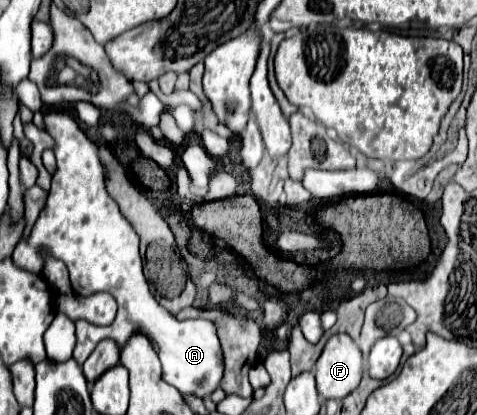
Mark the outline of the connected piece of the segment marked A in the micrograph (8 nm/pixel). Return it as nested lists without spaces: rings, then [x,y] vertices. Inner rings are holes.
[[[63,111],[48,112],[48,114],[44,114],[44,130],[54,138],[52,150],[56,154],[56,170],[52,174],[46,206],[34,224],[36,230],[42,230],[42,234],[34,234],[34,238],[30,238],[28,242],[50,248],[50,254],[68,266],[72,290],[110,292],[118,302],[118,316],[116,316],[114,324],[110,324],[110,326],[96,326],[85,320],[75,322],[77,343],[73,352],[74,360],[78,364],[84,364],[84,360],[92,354],[92,350],[98,346],[98,342],[106,340],[106,338],[114,340],[118,344],[118,348],[122,350],[130,336],[142,332],[152,342],[152,346],[162,362],[164,382],[168,382],[176,390],[180,390],[182,396],[188,396],[188,394],[194,394],[198,398],[210,396],[220,386],[220,380],[224,374],[224,356],[220,352],[216,326],[210,320],[178,320],[154,300],[154,296],[150,292],[150,284],[142,272],[142,258],[138,252],[140,240],[138,240],[134,228],[120,214],[118,204],[108,196],[108,192],[104,188],[104,168],[98,158],[98,148],[78,128],[74,118]]]

